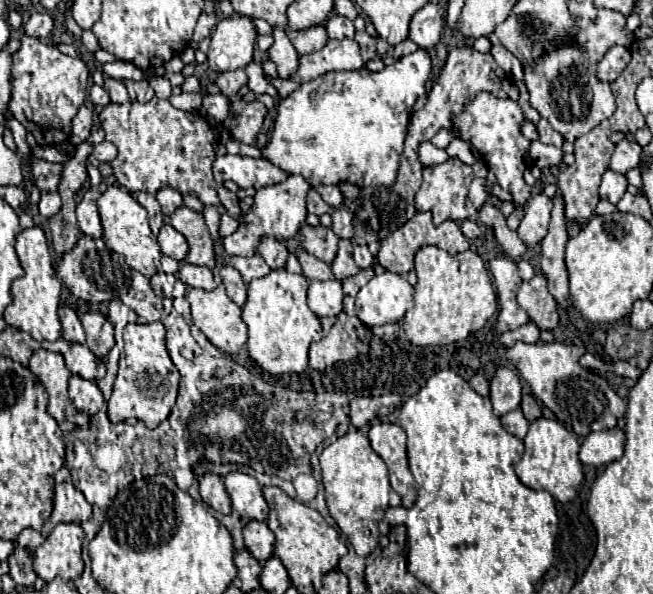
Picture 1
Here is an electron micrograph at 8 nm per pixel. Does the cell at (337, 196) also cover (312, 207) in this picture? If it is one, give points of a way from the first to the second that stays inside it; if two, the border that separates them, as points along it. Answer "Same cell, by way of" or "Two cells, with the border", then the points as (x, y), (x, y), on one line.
Two cells, with the border (314, 187), (323, 198), (323, 201), (334, 207), (334, 209)

